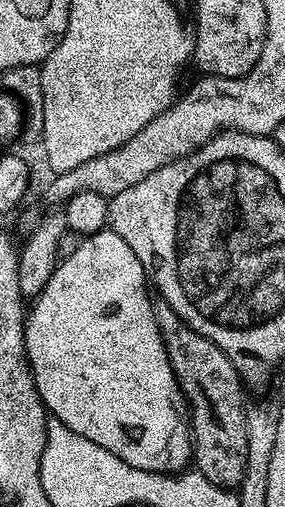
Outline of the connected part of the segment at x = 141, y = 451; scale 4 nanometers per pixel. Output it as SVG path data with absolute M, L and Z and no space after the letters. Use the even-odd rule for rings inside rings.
M111 229L97 231L94 235L84 236L81 243L73 252L66 254L51 273L51 281L32 300L31 310L25 321L25 357L29 360L29 368L37 386L39 397L43 401L46 412L52 418L63 421L71 433L79 433L79 437L87 437L87 441L95 441L95 445L103 445L107 453L115 453L119 461L127 461L127 465L135 465L135 469L144 471L164 471L166 473L180 473L191 463L191 436L189 434L189 421L187 418L187 404L185 396L181 394L181 384L178 383L175 373L171 369L171 361L167 357L167 349L161 340L158 331L157 316L155 314L154 300L149 300L150 288L147 286L147 276L139 257Z

